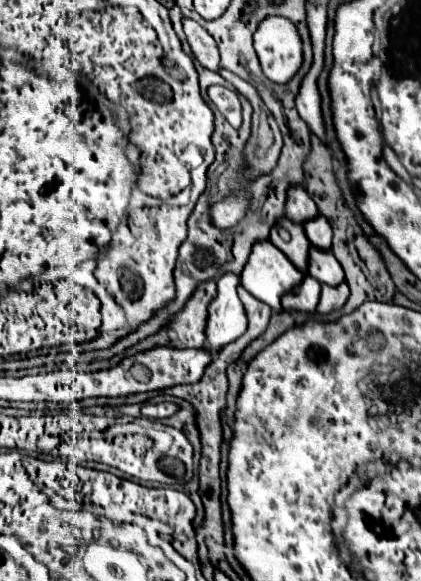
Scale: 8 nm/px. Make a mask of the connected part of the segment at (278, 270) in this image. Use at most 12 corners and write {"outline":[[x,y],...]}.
{"outline":[[270,244],[254,246],[240,284],[274,312],[304,274]]}

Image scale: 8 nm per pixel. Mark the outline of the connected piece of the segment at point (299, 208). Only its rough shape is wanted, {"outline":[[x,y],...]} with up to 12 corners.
{"outline":[[302,186],[288,190],[286,216],[304,224],[320,212]]}

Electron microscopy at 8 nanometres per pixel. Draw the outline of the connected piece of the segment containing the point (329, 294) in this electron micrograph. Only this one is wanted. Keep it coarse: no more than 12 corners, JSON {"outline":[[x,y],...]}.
{"outline":[[348,284],[322,286],[318,314],[340,310],[348,300]]}

